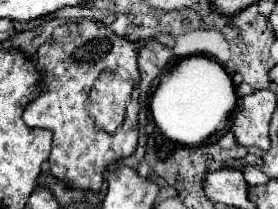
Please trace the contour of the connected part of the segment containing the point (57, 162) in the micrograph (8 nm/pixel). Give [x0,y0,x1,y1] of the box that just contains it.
[23,20,141,192]

